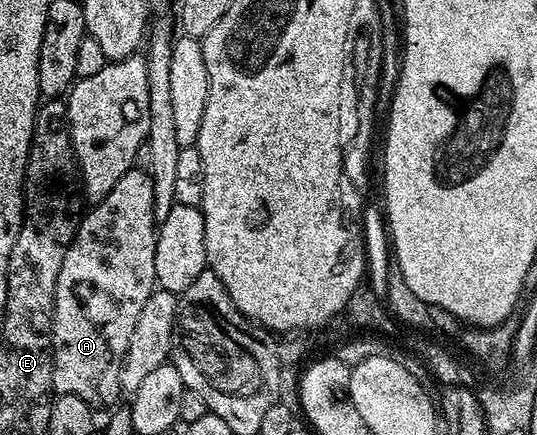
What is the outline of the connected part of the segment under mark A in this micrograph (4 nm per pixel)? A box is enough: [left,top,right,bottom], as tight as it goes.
[53,168,158,407]

